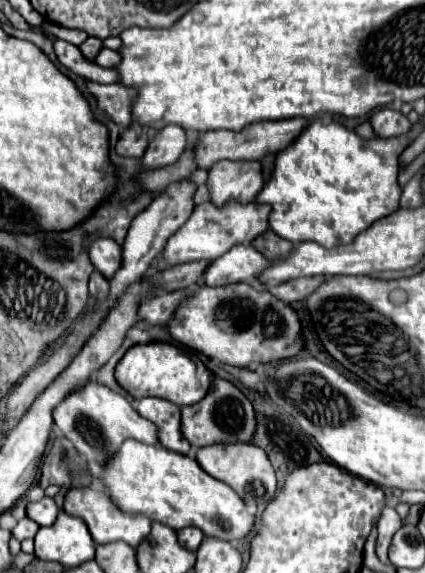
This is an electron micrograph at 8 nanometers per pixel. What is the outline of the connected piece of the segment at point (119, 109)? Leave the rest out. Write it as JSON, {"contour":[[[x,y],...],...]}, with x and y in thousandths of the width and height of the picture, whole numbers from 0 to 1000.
{"contour":[[[205,143],[205,147],[209,157],[224,164],[238,195],[252,195],[252,202],[266,206],[289,223],[311,215],[308,185],[322,166],[320,157],[294,154],[289,147],[256,147],[256,150],[228,143]]]}

